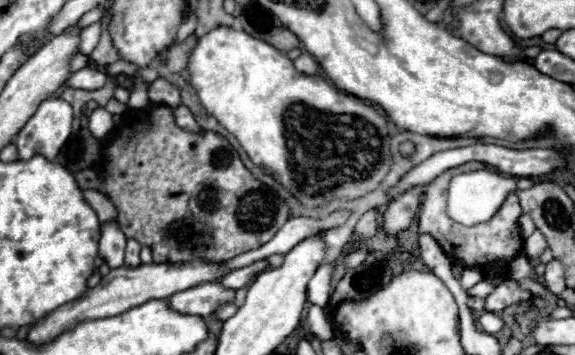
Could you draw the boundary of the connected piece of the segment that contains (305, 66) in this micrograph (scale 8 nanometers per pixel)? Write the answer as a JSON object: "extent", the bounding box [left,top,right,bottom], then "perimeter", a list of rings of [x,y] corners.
{"extent":[294,52,318,74],"perimeter":[[[302,52],[296,60],[294,60],[294,68],[298,70],[298,72],[304,72],[304,74],[316,74],[316,70],[318,70],[318,62],[316,62],[316,68],[314,68],[314,58],[308,54],[308,52]]]}

